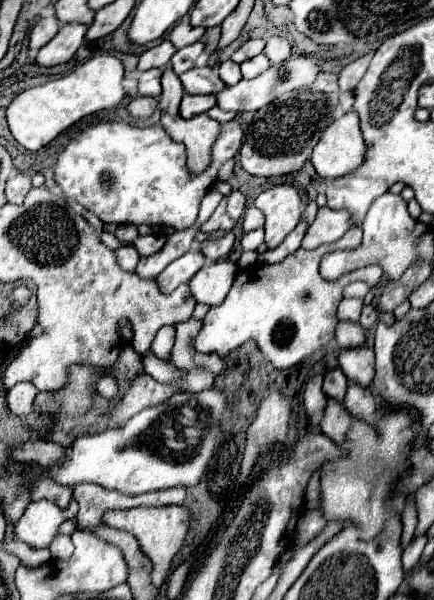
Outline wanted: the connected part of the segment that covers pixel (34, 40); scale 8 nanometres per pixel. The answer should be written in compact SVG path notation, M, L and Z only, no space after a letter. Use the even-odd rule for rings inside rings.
M57 16L41 18L29 36L29 50L31 50L29 54L35 56L35 52L39 52L39 48L45 46L59 32L59 28L61 28L61 22L57 20Z

